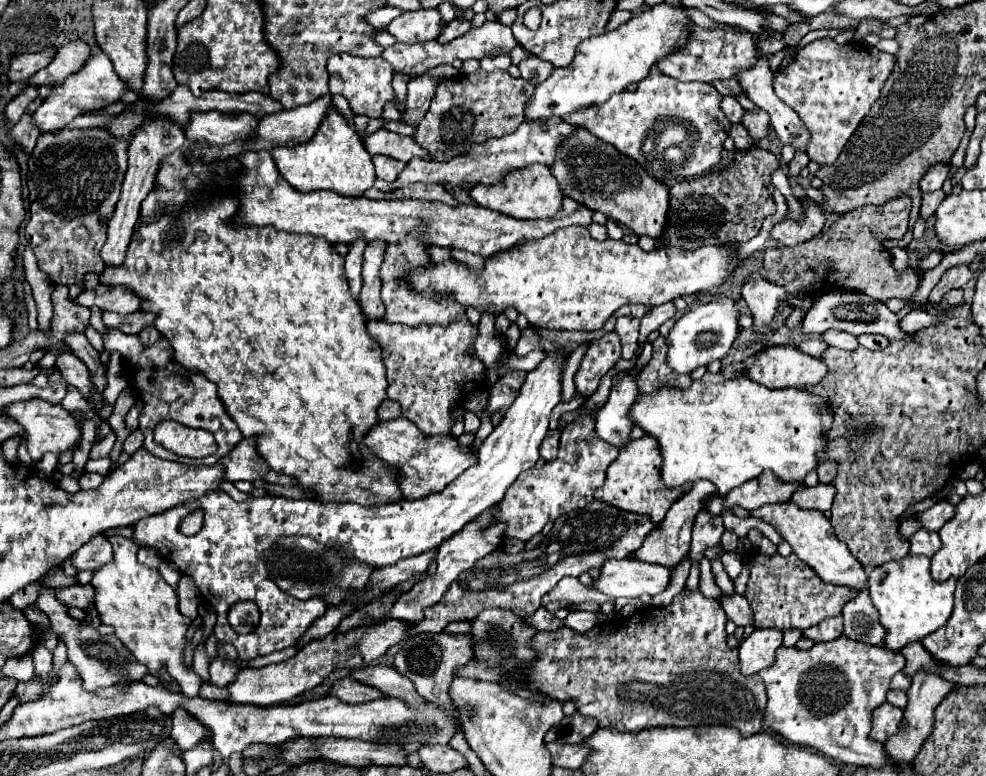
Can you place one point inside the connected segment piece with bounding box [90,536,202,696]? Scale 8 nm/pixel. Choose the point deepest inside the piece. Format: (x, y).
(140, 605)

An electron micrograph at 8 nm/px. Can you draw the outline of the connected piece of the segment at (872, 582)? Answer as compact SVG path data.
M904 556L902 560L892 560L870 570L868 590L874 608L880 614L880 624L886 628L884 646L890 652L900 652L910 642L922 640L936 628L944 626L954 608L954 588L956 580L936 582L930 576L930 558L926 556Z

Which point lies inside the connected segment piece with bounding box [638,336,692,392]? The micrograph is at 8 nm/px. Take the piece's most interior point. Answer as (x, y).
(657, 374)

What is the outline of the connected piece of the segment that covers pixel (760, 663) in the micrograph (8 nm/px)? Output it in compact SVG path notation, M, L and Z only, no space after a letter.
M764 628L754 630L748 638L744 638L738 646L740 650L740 672L744 676L756 674L774 664L774 652L782 644L782 632Z

